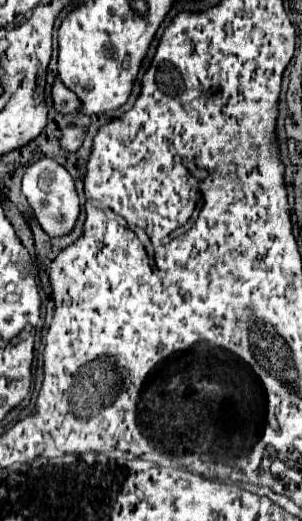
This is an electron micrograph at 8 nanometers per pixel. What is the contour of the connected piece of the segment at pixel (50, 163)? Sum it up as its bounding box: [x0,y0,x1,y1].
[22,158,80,238]

